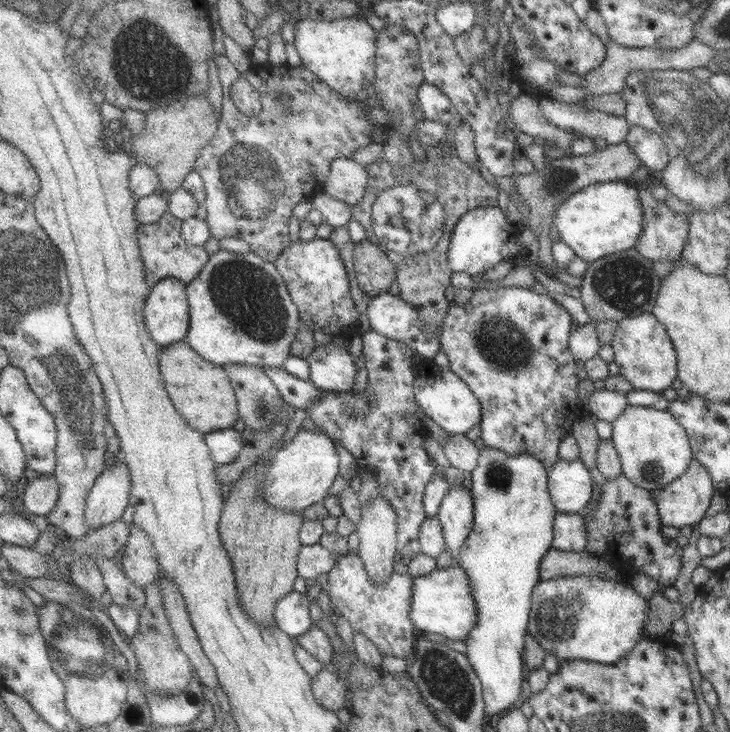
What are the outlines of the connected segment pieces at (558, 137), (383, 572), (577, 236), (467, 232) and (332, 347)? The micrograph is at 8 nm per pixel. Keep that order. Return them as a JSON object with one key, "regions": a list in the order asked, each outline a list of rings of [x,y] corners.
{"regions":[[[[525,94],[515,96],[509,102],[509,118],[519,132],[533,138],[541,138],[548,145],[561,148],[569,155],[571,150],[570,132],[557,128],[541,114],[537,98]]],[[[378,497],[374,499],[368,506],[362,506],[363,519],[359,523],[357,536],[359,537],[358,555],[362,558],[366,565],[367,571],[370,573],[371,581],[379,583],[387,583],[387,579],[391,579],[394,575],[395,564],[397,564],[399,533],[397,511],[391,505],[387,498]]],[[[624,180],[593,183],[573,192],[555,208],[555,226],[560,240],[575,256],[593,262],[605,255],[634,247],[643,229],[643,211],[635,185]]],[[[497,206],[473,208],[463,215],[457,224],[448,254],[449,264],[454,272],[464,272],[469,276],[481,274],[493,268],[497,262],[505,258],[513,258],[515,254],[515,228],[505,222],[501,210]]],[[[333,342],[319,345],[306,359],[311,365],[311,381],[319,389],[340,393],[353,390],[357,364],[346,345]]]]}

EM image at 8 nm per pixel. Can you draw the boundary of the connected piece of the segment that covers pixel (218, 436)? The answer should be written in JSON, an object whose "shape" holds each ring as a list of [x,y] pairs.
{"shape":[[[227,428],[206,434],[214,462],[219,465],[233,464],[242,455],[246,444],[246,434]]]}

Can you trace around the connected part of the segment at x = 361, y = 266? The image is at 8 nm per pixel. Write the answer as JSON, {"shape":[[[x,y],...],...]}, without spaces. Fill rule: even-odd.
{"shape":[[[365,239],[357,243],[354,259],[356,262],[356,275],[363,291],[371,297],[376,297],[391,290],[391,284],[399,276],[399,268],[390,259],[385,249],[379,244],[373,244],[373,242]]]}

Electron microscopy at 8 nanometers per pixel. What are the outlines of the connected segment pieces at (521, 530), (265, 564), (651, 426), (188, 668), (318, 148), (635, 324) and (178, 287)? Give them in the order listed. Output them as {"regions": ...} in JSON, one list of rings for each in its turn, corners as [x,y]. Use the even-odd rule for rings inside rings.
{"regions":[[[[485,446],[478,450],[476,468],[470,473],[469,490],[471,497],[474,498],[474,526],[473,530],[470,532],[470,536],[468,536],[466,540],[465,546],[463,547],[463,552],[461,552],[461,563],[459,565],[463,568],[466,576],[470,578],[470,586],[472,593],[474,594],[475,604],[478,606],[478,622],[474,627],[474,630],[471,630],[470,636],[464,640],[466,646],[464,655],[474,667],[474,670],[481,681],[482,696],[485,698],[485,714],[487,714],[487,716],[492,716],[493,714],[497,716],[505,711],[509,711],[509,706],[511,706],[511,704],[517,700],[517,696],[521,694],[521,682],[523,682],[523,672],[521,672],[521,668],[524,668],[523,662],[521,662],[521,650],[523,650],[526,640],[531,592],[535,584],[540,581],[538,571],[541,558],[543,558],[546,552],[552,547],[553,519],[557,512],[552,506],[549,494],[547,493],[546,483],[547,470],[539,463],[539,460],[536,460],[533,456],[526,453],[516,456],[507,456],[506,453],[500,452],[498,449]]],[[[263,454],[258,462],[249,468],[244,476],[233,485],[227,500],[224,502],[223,518],[220,522],[223,544],[230,553],[231,561],[235,568],[235,575],[239,584],[239,596],[242,598],[243,608],[247,610],[263,626],[278,626],[275,618],[275,608],[278,600],[290,595],[295,588],[295,580],[300,577],[298,574],[298,559],[304,547],[300,538],[305,520],[301,513],[286,512],[278,510],[266,504],[266,498],[262,496],[267,480],[266,475],[270,471],[270,464],[273,458],[263,460]]],[[[627,406],[611,426],[610,440],[620,461],[620,472],[637,487],[655,493],[683,475],[691,463],[692,451],[687,436],[669,411]]],[[[157,582],[147,585],[147,602],[145,608],[140,612],[140,629],[137,636],[128,639],[130,647],[138,659],[138,666],[143,670],[143,680],[147,684],[147,690],[159,690],[169,695],[181,694],[191,679],[197,678],[194,664],[186,652],[183,652],[170,617],[166,610],[166,597],[163,596],[163,588]]],[[[219,55],[217,57],[217,68],[219,70],[219,79],[224,87],[224,102],[223,112],[221,116],[221,122],[219,122],[219,132],[215,135],[215,138],[207,144],[202,150],[202,155],[197,159],[197,165],[195,165],[195,171],[201,173],[205,182],[205,188],[207,192],[206,205],[208,208],[208,224],[211,230],[211,234],[214,237],[220,238],[238,238],[246,241],[253,252],[256,252],[263,259],[276,263],[277,259],[283,254],[283,251],[287,250],[293,243],[291,236],[289,236],[289,220],[291,220],[291,214],[293,214],[293,208],[299,204],[299,202],[311,201],[317,192],[325,186],[325,182],[328,176],[331,174],[332,164],[335,159],[339,157],[353,158],[355,151],[366,147],[373,141],[371,136],[371,130],[373,130],[373,124],[367,119],[367,108],[369,107],[363,101],[357,101],[341,96],[334,89],[331,89],[329,85],[325,84],[323,80],[316,76],[315,72],[305,67],[303,64],[297,67],[283,66],[275,72],[264,72],[259,69],[251,69],[247,73],[239,72],[239,69],[231,62],[231,59],[225,55]],[[245,79],[250,85],[258,92],[261,97],[262,109],[253,116],[247,116],[243,112],[239,112],[239,108],[235,106],[233,98],[231,98],[231,86],[237,82],[237,80]]],[[[650,312],[628,316],[618,321],[610,346],[613,361],[621,375],[633,389],[659,393],[669,388],[676,378],[676,354],[669,335]]],[[[173,277],[152,287],[146,304],[146,324],[159,346],[168,347],[190,334],[191,306],[188,283]]]]}

